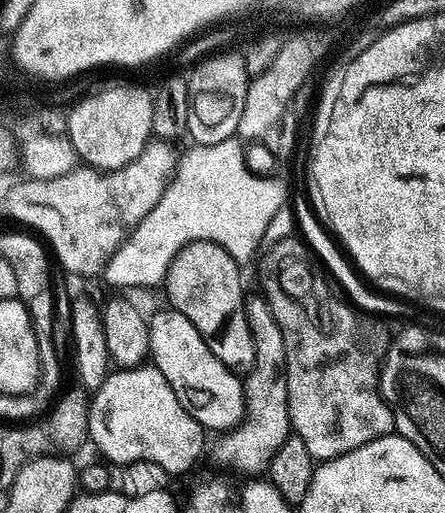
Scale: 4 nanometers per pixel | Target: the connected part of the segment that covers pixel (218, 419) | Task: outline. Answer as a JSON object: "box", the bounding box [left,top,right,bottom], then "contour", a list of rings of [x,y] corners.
{"box":[148,310,246,434],"contour":[[[175,310],[156,312],[148,320],[150,334],[151,363],[170,382],[178,402],[206,430],[212,428],[216,434],[223,434],[241,423],[246,416],[244,404],[244,385],[237,373],[231,372],[226,365],[214,358],[214,350],[206,346],[202,334],[194,330],[194,322],[186,314]]]}

